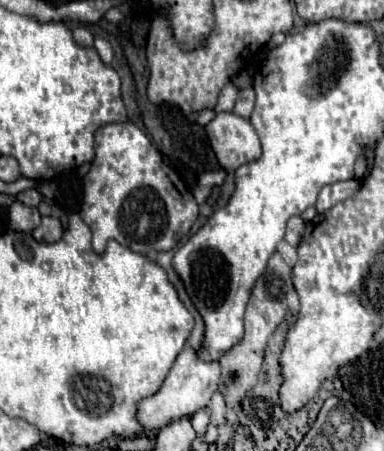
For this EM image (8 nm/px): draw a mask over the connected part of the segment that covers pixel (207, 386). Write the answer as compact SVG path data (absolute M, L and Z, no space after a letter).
M185 346L181 350L181 354L177 356L175 364L171 366L163 386L157 390L157 394L147 396L137 404L137 420L139 420L139 424L145 428L145 432L153 432L153 430L161 430L171 420L191 416L195 410L205 408L207 402L211 400L215 388L219 386L219 378L221 378L219 362L207 364L207 362L195 360L195 350L191 346Z

